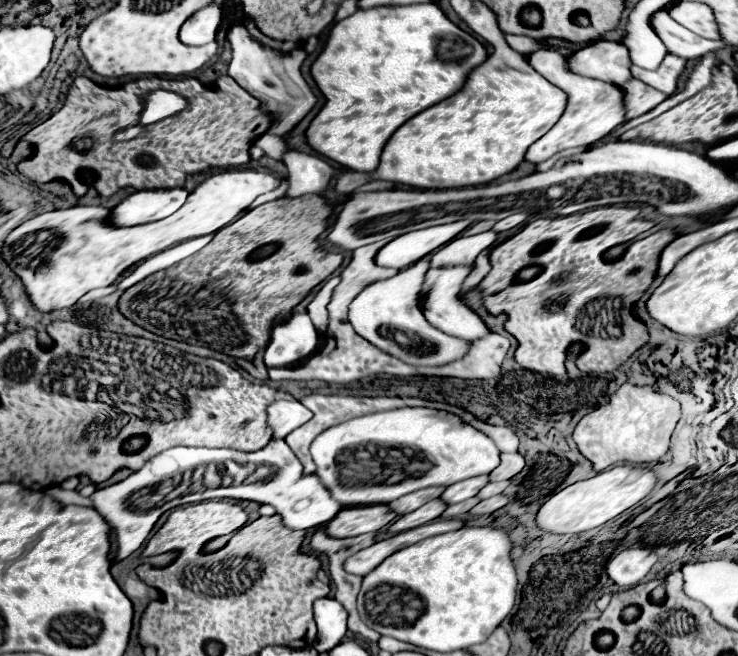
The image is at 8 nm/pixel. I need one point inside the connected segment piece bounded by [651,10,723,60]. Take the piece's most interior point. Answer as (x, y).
(682, 42)

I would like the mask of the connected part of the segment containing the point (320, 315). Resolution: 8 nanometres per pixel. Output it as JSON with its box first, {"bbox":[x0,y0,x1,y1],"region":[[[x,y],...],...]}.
{"bbox":[307,274,341,332],"region":[[[337,274],[337,276],[331,276],[331,278],[323,284],[323,288],[321,288],[319,294],[315,296],[315,300],[307,306],[307,312],[309,312],[313,324],[315,324],[315,328],[317,328],[319,332],[325,332],[325,330],[327,330],[327,324],[329,324],[327,304],[329,304],[329,300],[331,300],[331,292],[333,292],[333,288],[339,284],[339,280],[341,280],[339,274]]]}

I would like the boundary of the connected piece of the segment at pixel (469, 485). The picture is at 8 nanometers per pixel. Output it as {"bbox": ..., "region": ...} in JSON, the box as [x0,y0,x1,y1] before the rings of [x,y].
{"bbox":[441,476,489,504],"region":[[[475,476],[475,478],[467,478],[467,480],[461,480],[461,482],[455,482],[455,484],[451,484],[451,486],[441,494],[441,498],[443,498],[447,504],[463,502],[463,500],[475,496],[487,482],[489,482],[487,476]]]}

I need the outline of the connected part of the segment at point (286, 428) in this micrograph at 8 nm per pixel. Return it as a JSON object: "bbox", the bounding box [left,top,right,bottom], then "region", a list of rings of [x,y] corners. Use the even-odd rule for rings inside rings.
{"bbox":[269,400,311,438],"region":[[[279,400],[273,402],[269,408],[269,424],[275,432],[275,438],[285,438],[291,430],[303,426],[307,420],[311,420],[311,410],[305,408],[299,400]]]}

